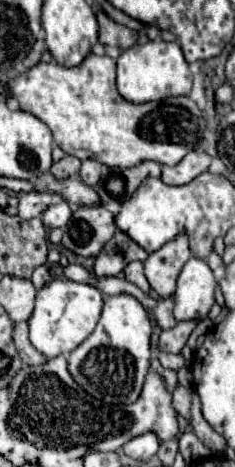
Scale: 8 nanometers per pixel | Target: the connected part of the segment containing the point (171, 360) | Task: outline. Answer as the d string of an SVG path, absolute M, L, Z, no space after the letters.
M152 319L153 324L153 335L151 339L152 348L152 359L158 359L164 368L169 368L177 371L180 367L185 364L185 359L182 355L174 355L170 353L165 353L158 348L158 339L160 335L160 328L157 323Z

